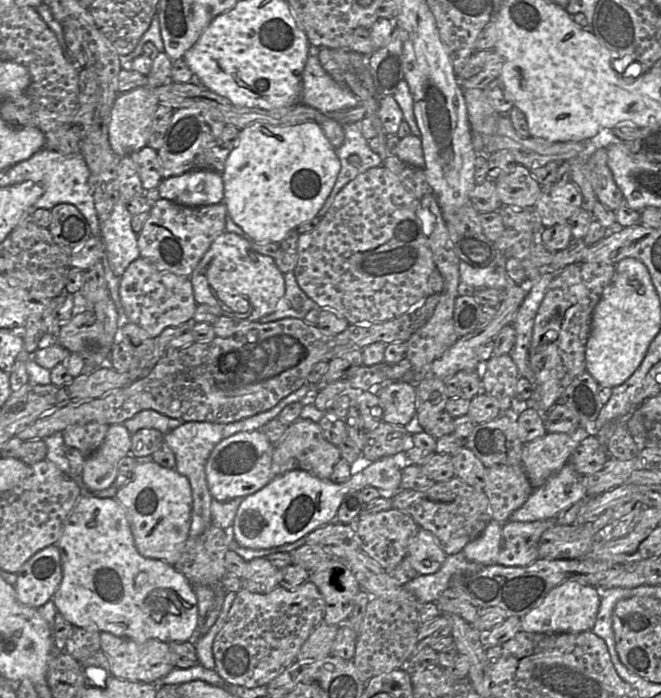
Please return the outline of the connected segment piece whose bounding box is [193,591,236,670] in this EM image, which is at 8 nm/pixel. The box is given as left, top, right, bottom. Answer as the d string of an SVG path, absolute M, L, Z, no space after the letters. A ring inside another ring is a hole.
M233 591L226 592L224 603L221 611L217 617L217 620L209 631L200 637L194 637L193 643L198 657L199 664L203 667L211 670L215 670L215 659L213 655L213 643L216 635L223 628L228 612L236 597L236 593Z

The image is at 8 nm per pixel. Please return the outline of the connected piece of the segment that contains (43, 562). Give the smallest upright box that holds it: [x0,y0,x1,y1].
[14,544,62,609]

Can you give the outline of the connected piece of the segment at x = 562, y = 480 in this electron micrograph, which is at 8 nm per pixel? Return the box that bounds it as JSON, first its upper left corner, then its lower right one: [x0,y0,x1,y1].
[510,463,588,522]

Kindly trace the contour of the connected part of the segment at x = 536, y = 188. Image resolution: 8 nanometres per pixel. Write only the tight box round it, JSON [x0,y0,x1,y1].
[495,164,541,209]

